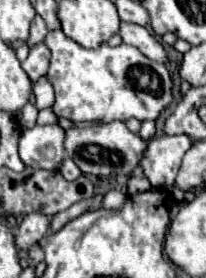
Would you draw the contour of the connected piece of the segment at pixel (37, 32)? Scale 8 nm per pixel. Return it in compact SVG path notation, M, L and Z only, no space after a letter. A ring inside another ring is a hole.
M36 16L34 22L32 22L32 26L30 26L30 36L28 36L26 44L28 44L28 46L36 46L36 44L40 44L40 42L44 40L46 34L48 34L48 30L46 30L46 26L44 26L44 20L42 20L40 16Z

